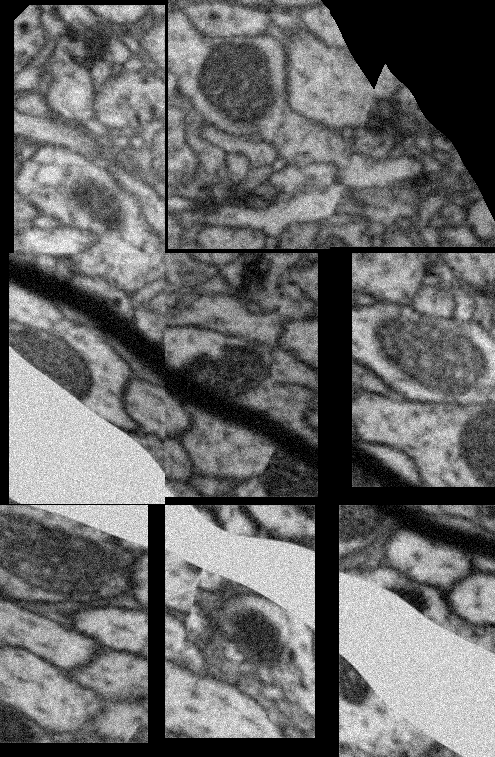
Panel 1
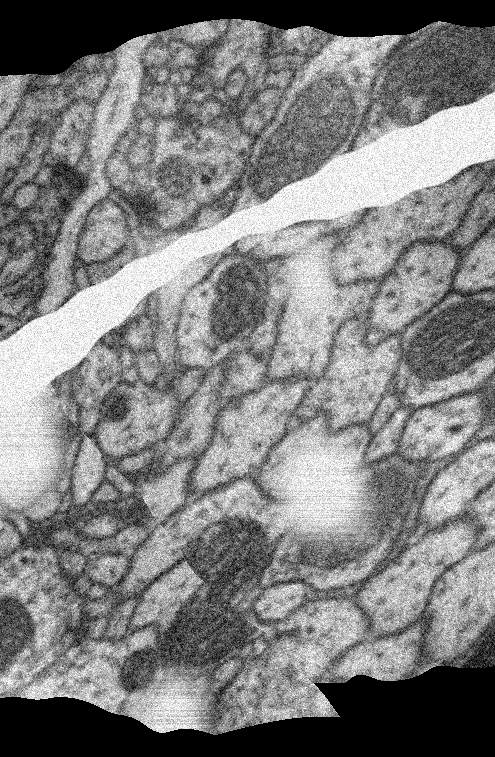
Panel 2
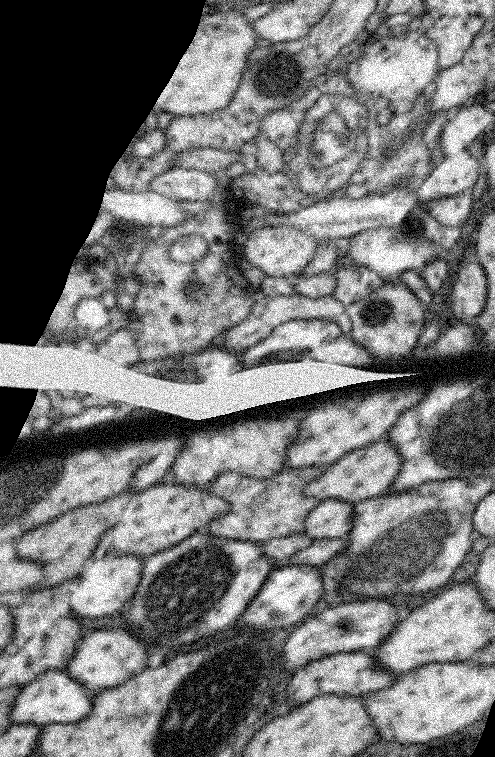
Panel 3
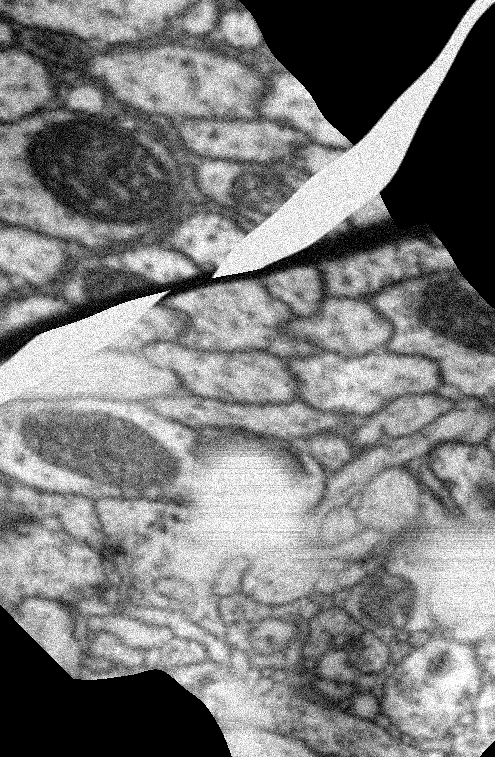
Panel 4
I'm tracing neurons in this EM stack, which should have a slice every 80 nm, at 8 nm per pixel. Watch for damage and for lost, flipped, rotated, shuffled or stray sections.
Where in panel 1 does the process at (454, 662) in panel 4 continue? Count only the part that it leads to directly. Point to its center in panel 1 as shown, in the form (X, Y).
(124, 101)

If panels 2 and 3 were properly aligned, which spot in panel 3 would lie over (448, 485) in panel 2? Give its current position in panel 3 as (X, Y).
(330, 626)

